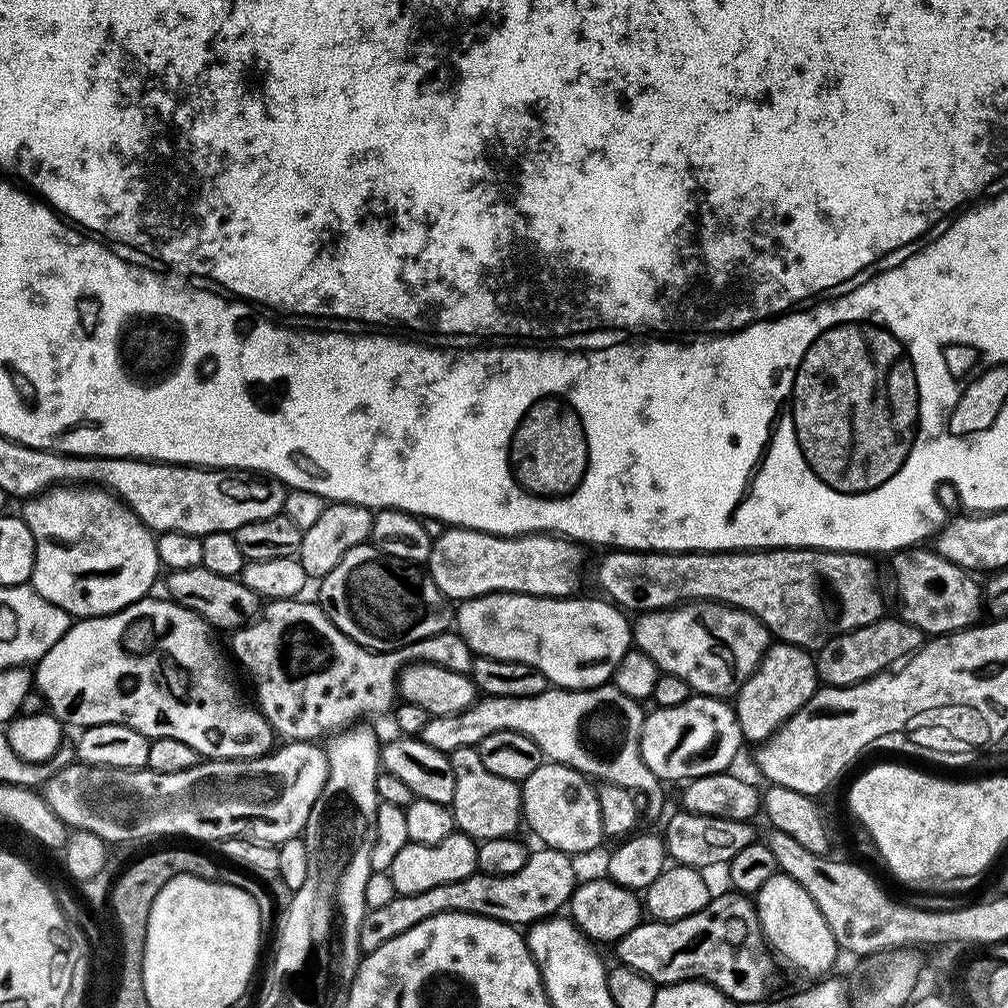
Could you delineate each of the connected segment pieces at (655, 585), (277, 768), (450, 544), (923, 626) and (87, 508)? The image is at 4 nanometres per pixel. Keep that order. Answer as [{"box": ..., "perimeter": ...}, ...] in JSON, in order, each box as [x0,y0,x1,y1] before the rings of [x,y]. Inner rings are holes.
[{"box":[592,548,886,650],"perimeter":[[[777,548],[742,552],[608,550],[603,554],[592,568],[592,580],[611,603],[632,614],[693,602],[728,604],[754,614],[783,643],[816,650],[835,632],[873,624],[886,612],[884,596],[876,589],[875,559],[863,552]]]},{"box":[42,740,328,846],"perimeter":[[[298,740],[281,745],[253,760],[205,759],[178,774],[158,774],[148,768],[94,768],[73,762],[48,779],[42,795],[69,829],[98,834],[98,838],[113,845],[127,840],[148,840],[151,836],[189,836],[192,840],[213,842],[243,838],[257,844],[279,846],[303,833],[328,776],[327,754],[319,743]]]},{"box":[426,526,584,602],"perimeter":[[[448,526],[441,537],[433,540],[426,557],[426,571],[438,590],[449,601],[463,602],[491,592],[521,592],[527,596],[568,598],[580,588],[580,571],[584,568],[584,552],[577,541],[555,534],[531,536],[495,536],[469,528]]]},{"box":[890,546,984,637],"perimeter":[[[924,546],[901,549],[891,555],[890,568],[898,588],[899,619],[917,626],[927,637],[959,632],[979,623],[984,612],[983,591],[969,571]]]},{"box":[22,486,162,618],"perimeter":[[[57,486],[49,488],[47,492],[40,493],[39,496],[31,497],[28,504],[22,511],[22,519],[30,526],[30,534],[34,534],[36,539],[36,561],[32,571],[30,586],[46,602],[58,606],[62,611],[68,613],[72,618],[87,618],[90,616],[109,616],[115,612],[121,612],[123,608],[128,608],[134,602],[145,599],[148,592],[156,584],[156,575],[162,572],[162,565],[158,558],[158,546],[156,545],[156,536],[152,529],[143,524],[139,518],[132,513],[132,509],[124,503],[123,500],[117,500],[111,492],[100,486]]]}]

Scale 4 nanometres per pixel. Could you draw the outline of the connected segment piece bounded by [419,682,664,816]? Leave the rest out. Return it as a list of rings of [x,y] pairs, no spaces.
[[[609,682],[600,684],[597,688],[557,688],[555,686],[549,687],[548,691],[538,694],[537,696],[484,696],[477,699],[476,703],[464,712],[460,712],[456,716],[433,716],[429,719],[428,725],[421,730],[419,739],[426,742],[426,746],[434,746],[434,750],[439,752],[447,752],[451,754],[454,750],[459,748],[476,748],[482,743],[484,739],[490,734],[498,734],[499,732],[517,732],[518,734],[526,734],[526,738],[530,738],[538,746],[538,750],[544,757],[546,757],[553,764],[565,764],[571,768],[577,768],[581,774],[591,778],[596,782],[603,782],[604,784],[613,784],[614,786],[622,786],[623,788],[631,790],[633,793],[641,794],[648,788],[648,805],[643,805],[642,812],[648,816],[656,816],[664,808],[664,792],[662,789],[661,781],[653,778],[650,766],[646,766],[646,762],[642,762],[642,754],[640,753],[640,739],[642,738],[642,726],[644,725],[644,718],[646,715],[641,701],[630,698],[626,694],[622,694],[622,690],[618,690],[615,684]]]

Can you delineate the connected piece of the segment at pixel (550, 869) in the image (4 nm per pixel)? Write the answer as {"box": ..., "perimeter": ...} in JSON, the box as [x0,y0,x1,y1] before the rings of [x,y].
{"box":[361,847,578,953],"perimeter":[[[541,847],[539,851],[533,851],[529,855],[526,866],[522,866],[518,874],[467,876],[458,882],[446,882],[446,886],[434,886],[434,890],[426,890],[422,894],[397,895],[390,902],[386,902],[386,906],[371,909],[361,926],[361,953],[378,950],[378,946],[390,942],[390,938],[406,934],[406,930],[418,926],[418,922],[426,922],[426,918],[434,918],[434,914],[469,912],[513,926],[531,926],[537,920],[555,917],[559,913],[556,911],[571,901],[576,890],[578,877],[576,868],[572,865],[575,863],[567,852],[545,847]]]}

